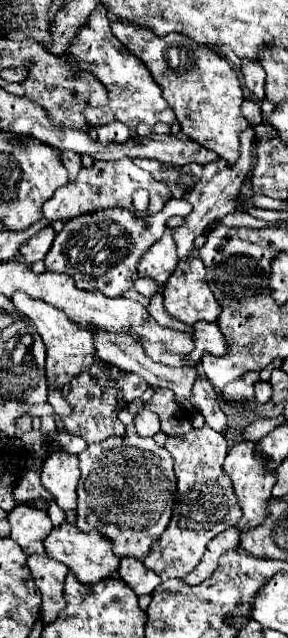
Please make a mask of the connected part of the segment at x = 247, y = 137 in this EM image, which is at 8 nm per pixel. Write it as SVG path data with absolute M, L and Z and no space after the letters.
M247 128L241 134L241 156L239 160L229 166L229 162L209 162L203 166L203 174L197 180L197 184L193 186L193 192L189 194L189 202L193 206L193 212L189 216L185 216L183 224L173 228L173 240L177 244L177 256L179 260L185 260L189 256L189 252L193 250L193 240L203 234L207 230L207 226L215 220L215 218L223 218L229 212L235 212L241 208L239 202L239 190L243 186L243 180L247 178L249 170L251 170L251 160L253 160L253 128Z

